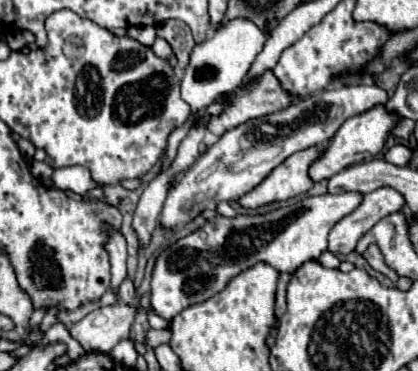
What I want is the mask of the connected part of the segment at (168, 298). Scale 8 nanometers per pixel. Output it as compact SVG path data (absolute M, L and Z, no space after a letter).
M324 193L262 215L236 215L208 219L198 231L178 239L156 257L152 271L150 307L156 315L172 321L182 309L202 303L220 293L232 277L258 261L280 273L294 273L306 261L318 259L328 247L328 231L362 201L360 193Z

